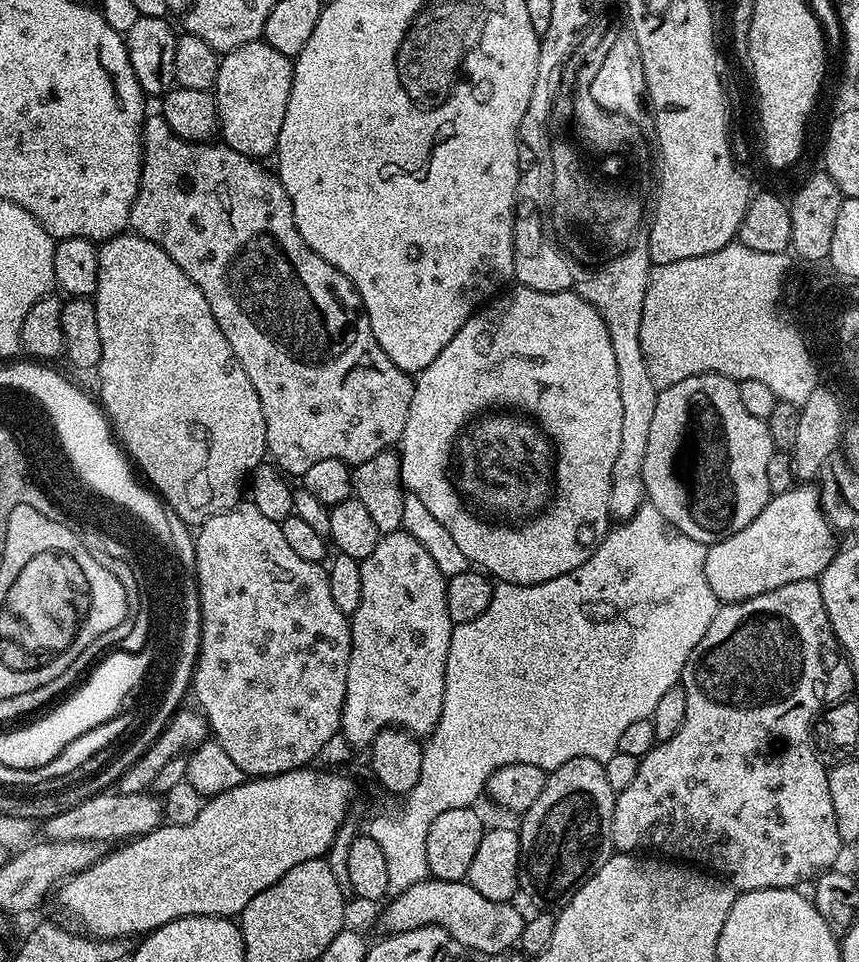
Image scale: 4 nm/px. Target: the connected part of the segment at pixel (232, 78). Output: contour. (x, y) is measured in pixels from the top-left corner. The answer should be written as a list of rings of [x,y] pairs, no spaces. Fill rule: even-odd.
[[[263,39],[246,42],[246,46],[238,46],[220,56],[214,89],[216,123],[219,139],[227,144],[230,150],[238,150],[238,154],[253,158],[271,157],[275,153],[278,134],[282,134],[282,122],[286,118],[286,102],[290,102],[293,63],[293,57],[278,54],[278,50],[264,43]]]

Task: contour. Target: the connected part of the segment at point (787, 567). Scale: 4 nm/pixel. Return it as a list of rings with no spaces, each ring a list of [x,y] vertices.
[[[800,482],[782,494],[772,496],[762,514],[758,514],[750,526],[709,547],[706,554],[706,582],[710,582],[710,590],[714,590],[717,601],[737,604],[740,600],[778,590],[778,586],[790,586],[790,582],[816,580],[826,570],[826,566],[830,566],[838,551],[838,536],[820,508],[819,491],[812,487],[811,483]]]

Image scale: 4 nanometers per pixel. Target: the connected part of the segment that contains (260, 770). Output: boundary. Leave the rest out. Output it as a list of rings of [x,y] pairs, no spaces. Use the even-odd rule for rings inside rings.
[[[241,502],[227,512],[219,512],[199,525],[194,536],[196,546],[196,582],[200,593],[200,651],[196,658],[196,667],[192,673],[191,691],[196,691],[199,711],[208,722],[211,735],[219,743],[227,756],[245,774],[245,777],[277,776],[295,768],[303,768],[313,763],[312,759],[328,748],[330,738],[340,732],[342,710],[346,698],[346,674],[350,666],[352,649],[352,625],[349,617],[334,606],[330,598],[330,578],[323,563],[306,562],[294,554],[293,548],[286,543],[280,529],[279,520],[266,518],[250,502]]]

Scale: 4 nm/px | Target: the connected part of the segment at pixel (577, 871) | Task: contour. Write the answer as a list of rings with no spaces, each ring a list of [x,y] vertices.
[[[570,758],[547,773],[548,781],[538,794],[538,802],[523,813],[520,833],[520,859],[526,873],[525,892],[544,910],[564,908],[606,866],[614,854],[612,819],[616,793],[606,782],[603,763],[594,758]]]

